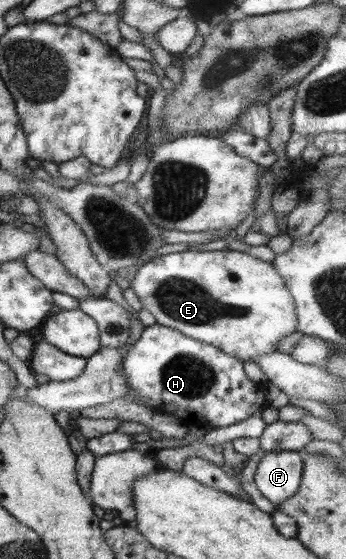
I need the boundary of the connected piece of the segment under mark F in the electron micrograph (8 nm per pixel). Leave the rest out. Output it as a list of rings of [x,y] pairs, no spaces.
[[[296,451],[266,452],[259,462],[254,482],[259,492],[275,507],[300,488],[304,463]]]

